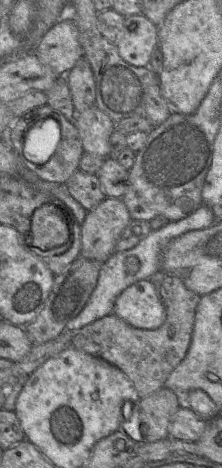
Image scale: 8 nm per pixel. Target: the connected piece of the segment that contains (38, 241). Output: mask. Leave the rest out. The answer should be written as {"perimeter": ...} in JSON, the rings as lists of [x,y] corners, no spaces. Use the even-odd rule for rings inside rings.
{"perimeter":[[[51,203],[43,204],[33,212],[31,232],[33,246],[43,251],[59,247],[71,238],[65,214]]]}

